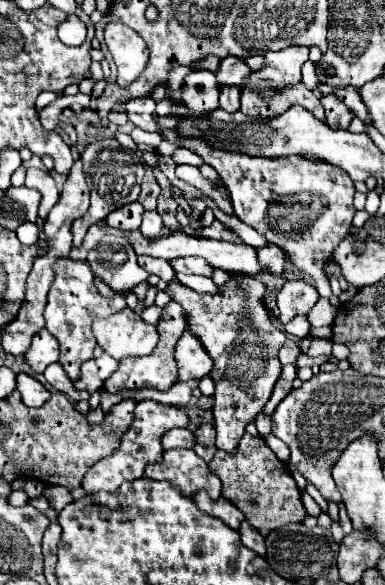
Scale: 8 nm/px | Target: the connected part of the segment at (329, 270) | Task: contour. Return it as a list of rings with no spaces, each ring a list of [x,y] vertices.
[[[329,262],[329,263],[324,265],[323,269],[324,269],[324,272],[329,277],[335,277],[339,281],[341,289],[343,291],[347,290],[348,283],[346,282],[346,280],[342,276],[341,269],[340,269],[340,267],[336,263]]]

